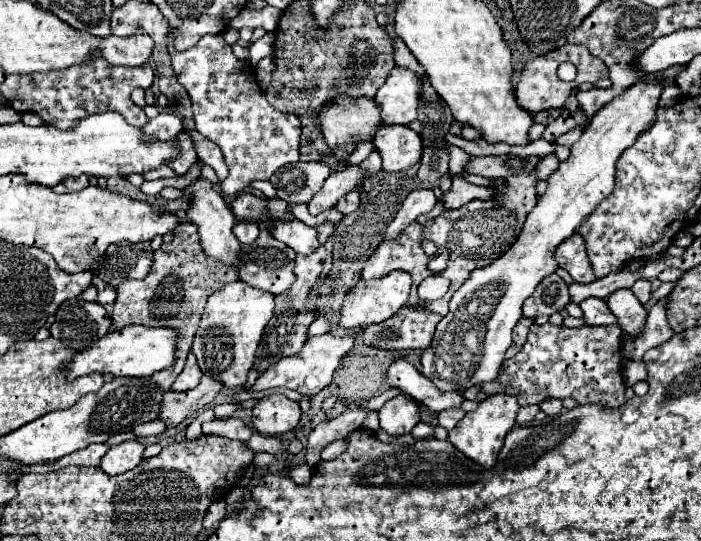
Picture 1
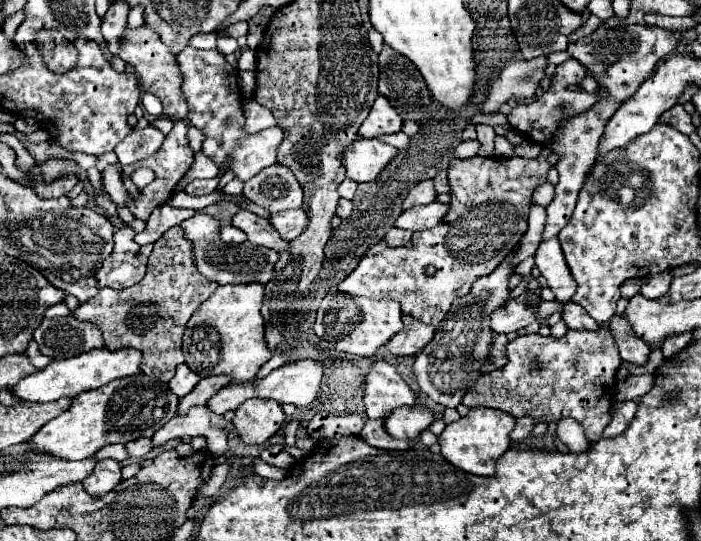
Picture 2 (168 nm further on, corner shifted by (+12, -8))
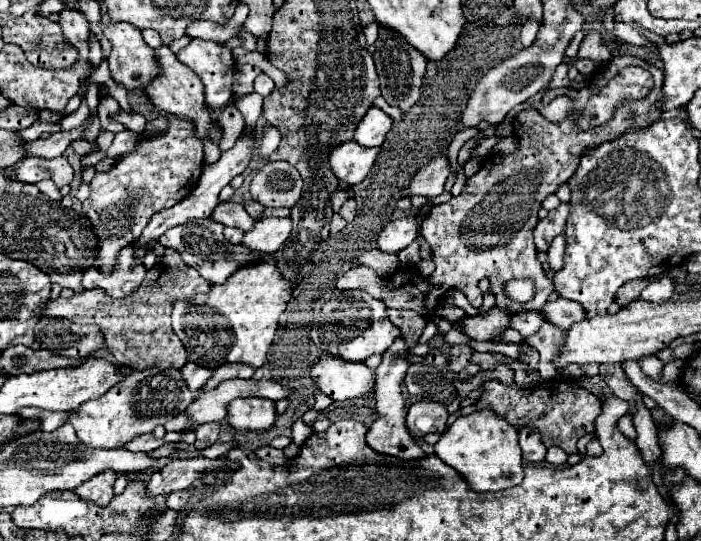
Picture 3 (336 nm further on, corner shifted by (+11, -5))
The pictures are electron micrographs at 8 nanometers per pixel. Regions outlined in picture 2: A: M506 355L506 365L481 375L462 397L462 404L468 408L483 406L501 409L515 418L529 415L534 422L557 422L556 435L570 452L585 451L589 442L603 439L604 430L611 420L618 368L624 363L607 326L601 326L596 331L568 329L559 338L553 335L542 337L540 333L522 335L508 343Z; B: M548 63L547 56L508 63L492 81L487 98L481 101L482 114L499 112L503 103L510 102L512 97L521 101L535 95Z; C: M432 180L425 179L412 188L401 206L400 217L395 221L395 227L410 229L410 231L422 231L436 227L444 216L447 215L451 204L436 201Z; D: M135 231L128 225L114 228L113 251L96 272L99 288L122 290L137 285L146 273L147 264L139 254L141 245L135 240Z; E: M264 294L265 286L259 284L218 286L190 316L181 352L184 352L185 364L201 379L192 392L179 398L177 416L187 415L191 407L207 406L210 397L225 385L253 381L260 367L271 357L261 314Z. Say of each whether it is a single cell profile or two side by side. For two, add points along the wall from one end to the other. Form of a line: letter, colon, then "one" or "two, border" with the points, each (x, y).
A: two, border (557, 422), (562, 417), (571, 416), (582, 428), (585, 439), (588, 442)
B: one
C: two, border (435, 200), (431, 200), (423, 205), (414, 205), (401, 212)
D: one
E: two, border (201, 378), (225, 375), (231, 383)

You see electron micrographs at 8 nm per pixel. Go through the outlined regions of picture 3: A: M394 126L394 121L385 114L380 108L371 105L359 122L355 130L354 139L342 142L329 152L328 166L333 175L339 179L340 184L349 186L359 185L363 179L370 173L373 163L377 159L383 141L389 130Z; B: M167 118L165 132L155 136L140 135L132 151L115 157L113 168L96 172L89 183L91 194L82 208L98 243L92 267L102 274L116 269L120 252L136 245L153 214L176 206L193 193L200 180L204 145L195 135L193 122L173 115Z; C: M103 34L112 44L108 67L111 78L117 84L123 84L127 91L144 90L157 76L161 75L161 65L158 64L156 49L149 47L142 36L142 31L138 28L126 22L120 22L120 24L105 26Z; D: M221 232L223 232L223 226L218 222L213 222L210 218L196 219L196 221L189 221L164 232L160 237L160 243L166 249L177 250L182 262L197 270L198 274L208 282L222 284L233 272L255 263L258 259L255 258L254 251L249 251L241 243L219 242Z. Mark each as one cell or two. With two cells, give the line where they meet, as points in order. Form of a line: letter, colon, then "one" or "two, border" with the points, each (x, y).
A: two, border (353, 139), (365, 148), (379, 148)
B: one
C: one
D: one

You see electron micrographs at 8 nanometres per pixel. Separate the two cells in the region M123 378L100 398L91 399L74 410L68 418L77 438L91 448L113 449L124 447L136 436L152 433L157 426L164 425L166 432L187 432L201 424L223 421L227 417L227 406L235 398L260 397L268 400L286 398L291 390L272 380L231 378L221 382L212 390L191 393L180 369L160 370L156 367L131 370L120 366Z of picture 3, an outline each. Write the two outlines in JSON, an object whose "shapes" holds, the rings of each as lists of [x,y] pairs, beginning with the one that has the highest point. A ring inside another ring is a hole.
{"shapes":[[[[120,366],[120,373],[122,380],[106,394],[84,402],[68,418],[67,422],[73,425],[77,438],[84,446],[97,449],[124,447],[136,436],[152,433],[155,427],[167,423],[194,400],[195,394],[187,387],[180,369],[160,370],[154,367],[138,371]]],[[[231,378],[231,380],[225,380],[221,382],[219,386],[216,386],[212,390],[200,391],[195,394],[194,400],[187,405],[185,410],[182,410],[177,416],[170,418],[167,423],[164,424],[166,432],[187,432],[196,429],[201,424],[207,424],[210,422],[223,421],[227,417],[227,406],[229,402],[235,400],[235,398],[242,397],[260,397],[268,398],[268,400],[281,400],[286,398],[290,394],[291,390],[284,388],[278,382],[272,380],[254,379],[241,379]]]]}

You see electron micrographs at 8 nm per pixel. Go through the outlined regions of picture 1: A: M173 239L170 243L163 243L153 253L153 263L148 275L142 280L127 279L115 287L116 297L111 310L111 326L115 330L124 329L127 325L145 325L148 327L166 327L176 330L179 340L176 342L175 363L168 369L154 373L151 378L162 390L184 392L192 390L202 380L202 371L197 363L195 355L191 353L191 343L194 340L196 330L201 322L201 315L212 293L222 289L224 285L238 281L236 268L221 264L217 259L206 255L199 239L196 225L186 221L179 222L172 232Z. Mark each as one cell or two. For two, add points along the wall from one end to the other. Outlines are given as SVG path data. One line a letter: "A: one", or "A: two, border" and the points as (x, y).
A: two, border (190, 353), (186, 356), (183, 369), (171, 383), (170, 389)

